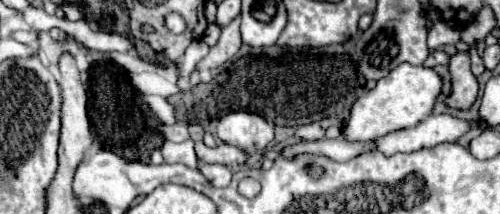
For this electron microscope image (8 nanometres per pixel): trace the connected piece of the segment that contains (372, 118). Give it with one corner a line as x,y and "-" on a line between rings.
400,63
400,67
392,69
390,75
380,79
374,89
370,89
364,97
360,97
352,105
350,121
342,135
348,141
374,141
392,131
414,127
432,113
440,93
442,93
442,77
434,69

